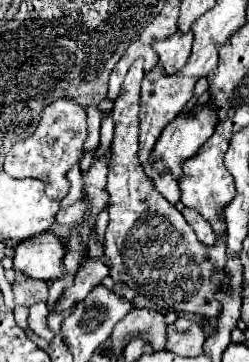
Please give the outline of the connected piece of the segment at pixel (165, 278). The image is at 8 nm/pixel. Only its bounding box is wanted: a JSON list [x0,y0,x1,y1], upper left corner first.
[104,59,228,317]

